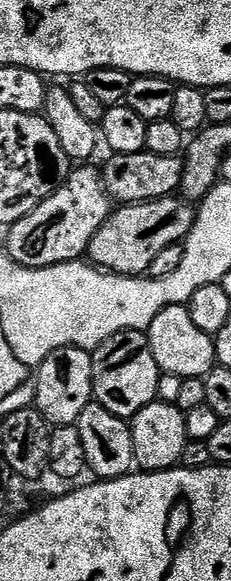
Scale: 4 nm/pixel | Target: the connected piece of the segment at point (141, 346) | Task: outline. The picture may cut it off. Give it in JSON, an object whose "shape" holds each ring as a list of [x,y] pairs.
{"shape":[[[122,331],[111,336],[93,351],[92,392],[95,401],[116,417],[131,420],[157,399],[158,382],[162,373],[150,350],[145,331]]]}

